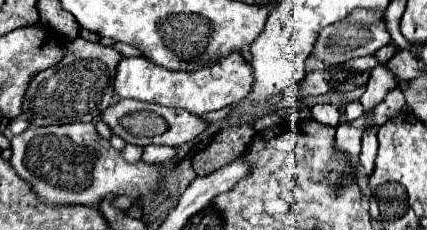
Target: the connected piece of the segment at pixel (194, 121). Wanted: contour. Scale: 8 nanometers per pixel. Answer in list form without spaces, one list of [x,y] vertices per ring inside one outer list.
[[[138,104],[138,110],[152,110],[156,114],[160,114],[166,122],[168,122],[168,130],[160,136],[148,138],[148,140],[128,140],[130,144],[164,144],[164,146],[180,146],[186,144],[190,140],[194,140],[196,136],[200,136],[208,122],[204,122],[202,118],[186,112],[186,110],[178,110],[178,108],[166,108],[160,104]]]

